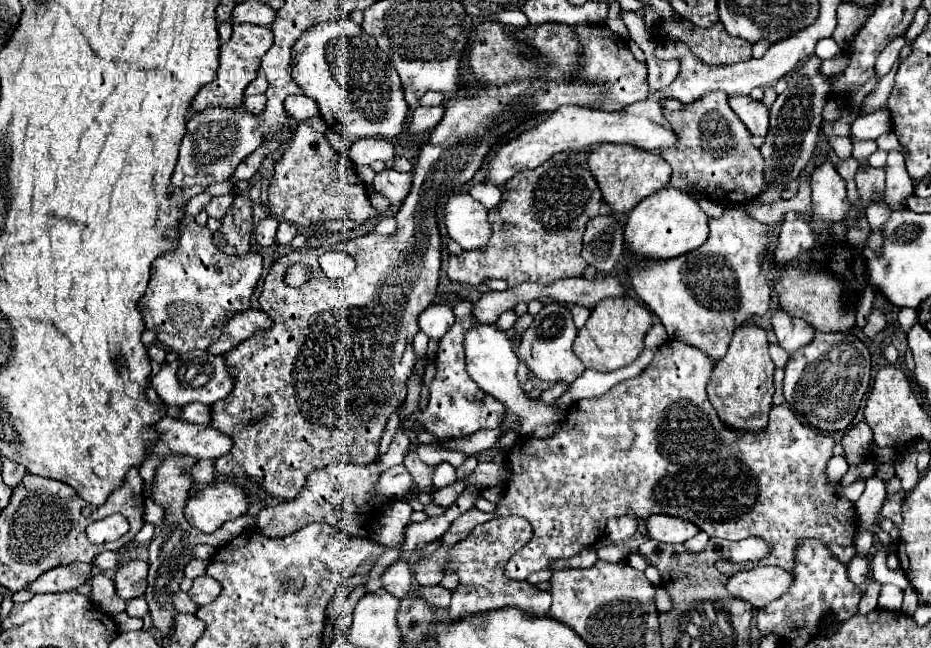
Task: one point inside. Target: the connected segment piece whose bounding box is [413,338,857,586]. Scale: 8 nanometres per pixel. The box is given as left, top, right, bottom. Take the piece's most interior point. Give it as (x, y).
(654, 444)

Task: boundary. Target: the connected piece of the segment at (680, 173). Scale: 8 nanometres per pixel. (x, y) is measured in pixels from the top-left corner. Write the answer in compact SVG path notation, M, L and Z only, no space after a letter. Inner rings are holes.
M711 92L701 96L701 100L695 100L691 104L685 104L683 110L679 112L665 112L665 118L669 120L673 132L679 136L679 146L675 146L671 152L659 152L673 168L671 176L671 186L693 192L697 186L703 194L707 194L711 200L719 204L743 204L753 200L761 190L763 190L763 158L759 156L759 148L751 144L751 134L745 128L745 124L733 114L731 106L727 104L727 94L725 92Z

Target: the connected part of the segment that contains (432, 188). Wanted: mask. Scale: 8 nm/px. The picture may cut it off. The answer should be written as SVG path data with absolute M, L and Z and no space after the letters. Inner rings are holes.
M483 20L477 24L477 36L475 36L475 42L473 42L473 48L469 52L469 58L471 58L471 68L473 72L477 74L477 78L481 78L481 82L487 84L487 88L479 94L473 94L473 96L467 96L467 98L455 98L455 100L449 100L447 106L445 106L445 116L443 120L437 124L437 128L431 132L431 138L429 142L421 148L417 160L415 160L415 166L413 166L413 188L407 196L407 200L403 200L395 220L397 220L397 230L391 234L391 236L381 236L377 232L369 232L365 236L357 236L357 238L351 238L351 240L345 240L345 242L339 242L337 248L347 252L349 256L355 258L357 262L357 268L353 270L353 274L349 278L343 278L343 280L329 280L325 278L325 274L319 274L319 262L317 258L327 252L325 246L319 246L319 248L307 248L307 250L291 250L287 254L283 254L281 258L277 258L269 270L269 274L265 276L265 282L263 282L263 292L259 296L259 306L261 310L273 320L273 326L267 328L267 330L259 330L255 332L255 336L243 340L241 344L237 344L231 352L225 354L225 362L227 362L227 370L229 374L233 376L235 380L235 386L231 390L231 394L225 398L225 400L219 400L211 406L211 424L215 430L231 436L233 440L233 448L217 458L213 464L215 464L215 474L217 476L235 476L235 478L249 478L253 482L257 482L269 496L277 498L277 500L291 500L295 498L301 488L305 486L305 480L309 476L309 472L317 470L317 468L325 468L329 466L331 462L355 462L359 466L369 466L377 460L377 452L379 452L379 440L385 432L385 426L387 426L387 420L393 412L399 410L399 406L403 404L405 396L407 396L407 376L413 372L413 366L415 366L415 354L413 354L413 338L415 334L419 332L419 326L417 326L417 316L419 312L423 312L435 298L437 294L437 286L439 286L439 270L441 270L441 234L439 234L439 224L437 224L437 206L439 206L439 192L441 190L455 190L455 188L461 188L463 184L467 184L475 172L479 170L485 154L489 152L489 148L507 132L511 130L511 108L515 114L537 114L537 112L547 112L547 110L553 110L553 108L559 108L563 104L595 104L595 100L599 98L599 88L587 88L581 80L571 80L571 64L575 64L575 48L579 48L579 44L575 44L575 36L571 36L571 26L563 26L563 24L539 24L539 26L527 26L527 28L513 28L513 26L505 26L505 24L499 24L499 22L493 22L493 20ZM515 32L517 40L527 40L527 44L535 44L535 48L539 48L539 52L547 52L547 56L551 56L551 62L555 64L555 82L553 80L543 80L543 76L531 76L527 78L527 64L519 64L519 60L515 60L515 52L511 48L511 38L509 34ZM295 262L303 262L303 264L309 264L313 274L311 274L311 280L303 286L303 288L291 288L283 282L283 276L285 276L285 270L289 264L295 264Z

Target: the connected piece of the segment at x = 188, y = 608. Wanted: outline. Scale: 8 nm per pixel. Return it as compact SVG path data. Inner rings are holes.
M177 592L175 594L175 608L183 614L195 614L199 606L191 600L191 596L187 592Z

